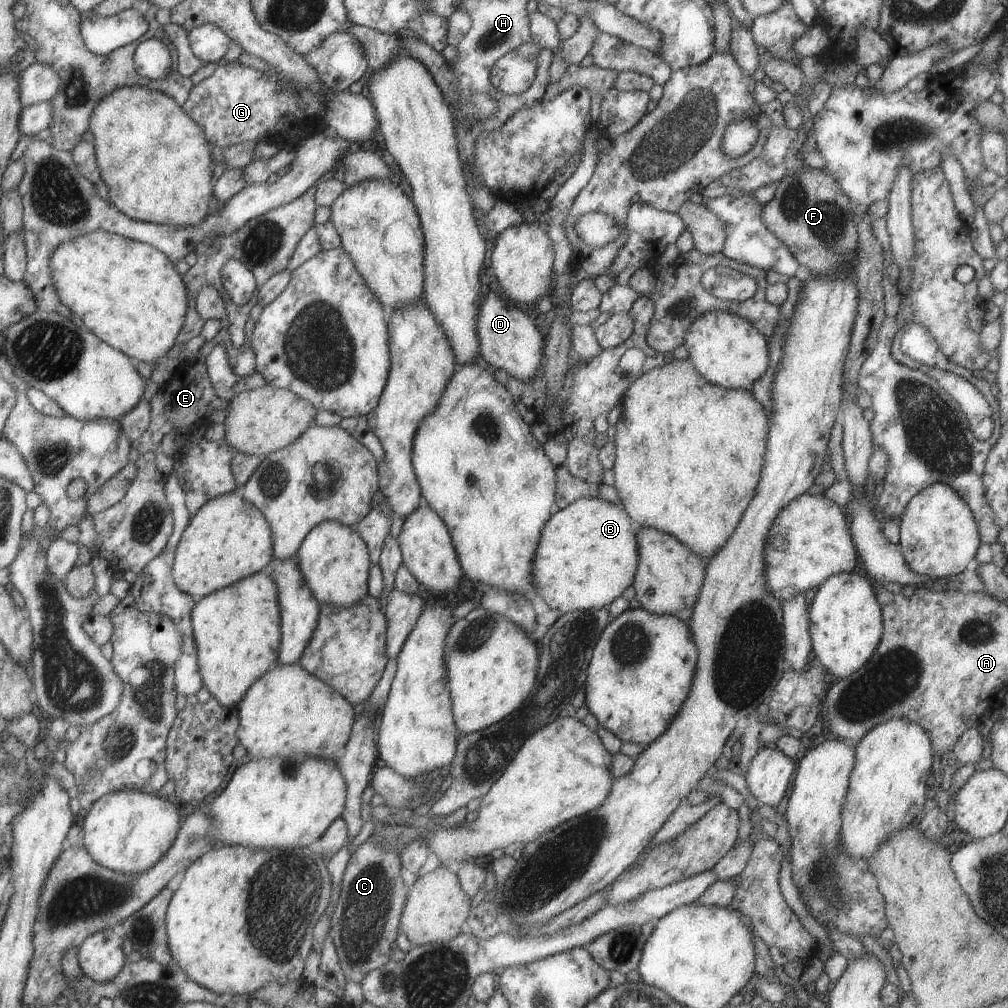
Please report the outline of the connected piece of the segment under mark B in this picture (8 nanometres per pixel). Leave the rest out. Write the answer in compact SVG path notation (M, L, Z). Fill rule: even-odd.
M579 498L566 506L566 508L559 509L555 512L544 524L542 528L542 534L539 536L538 548L536 549L534 560L531 568L531 581L536 595L540 594L542 600L550 606L551 609L559 610L560 613L569 613L574 611L596 610L610 606L616 598L621 594L624 594L624 590L628 586L632 585L635 579L635 574L638 568L638 543L635 535L635 523L630 518L630 515L623 509L622 506L618 506L605 500L596 498Z

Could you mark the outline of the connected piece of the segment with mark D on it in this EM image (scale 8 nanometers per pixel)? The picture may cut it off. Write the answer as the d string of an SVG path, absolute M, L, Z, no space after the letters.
M496 288L481 300L476 323L479 353L494 368L504 369L522 382L532 380L545 354L545 338L528 314L509 302Z

